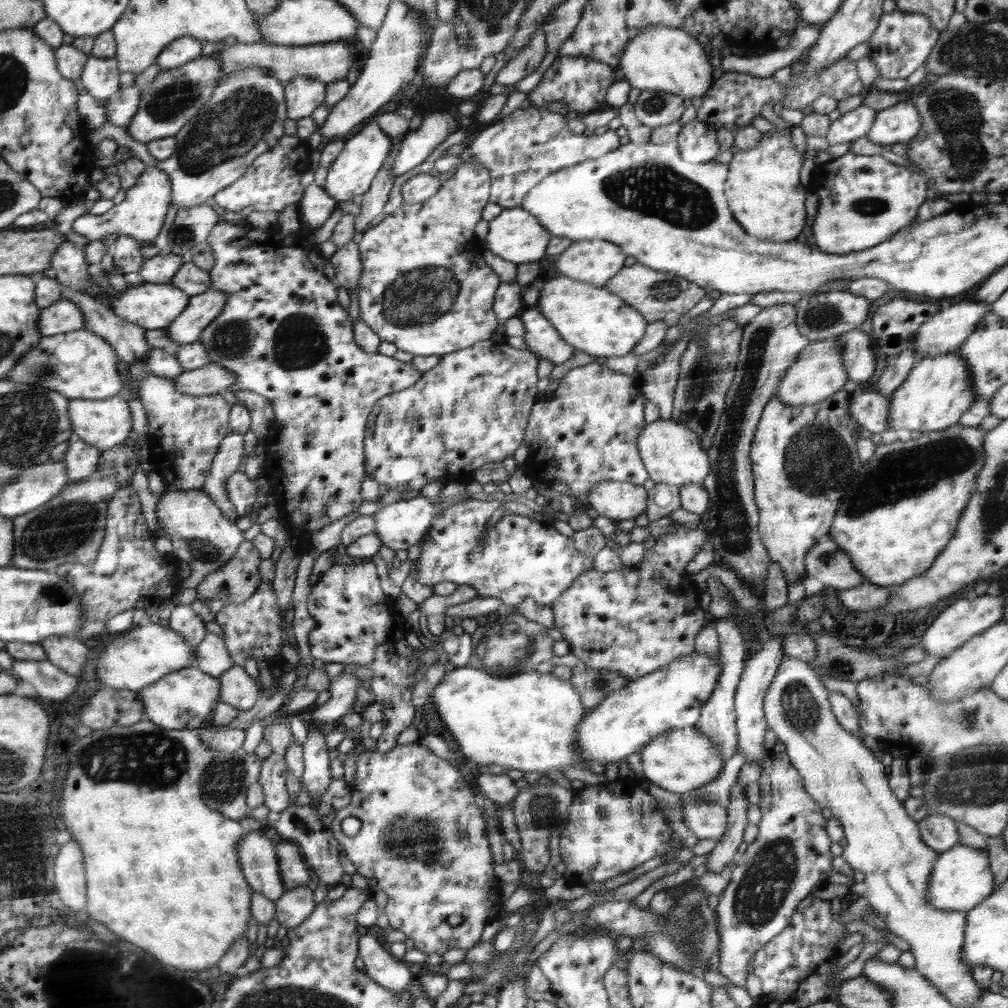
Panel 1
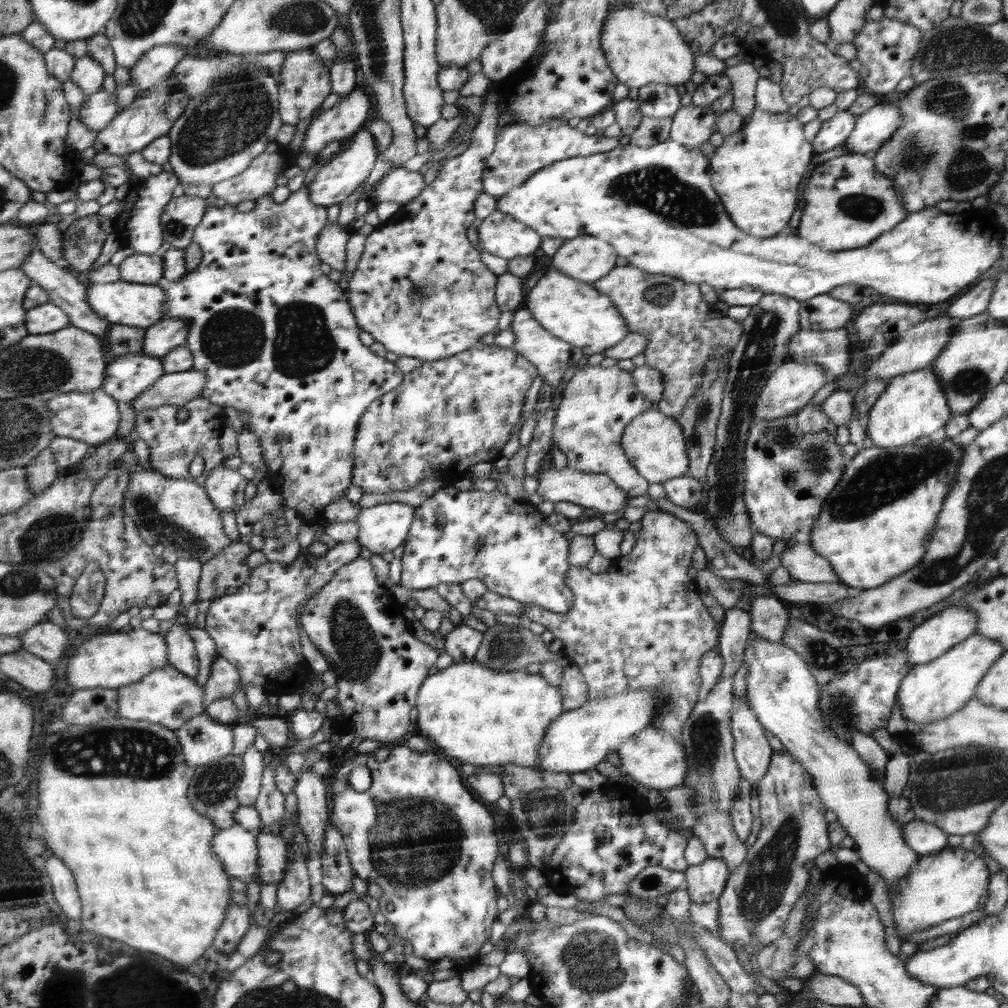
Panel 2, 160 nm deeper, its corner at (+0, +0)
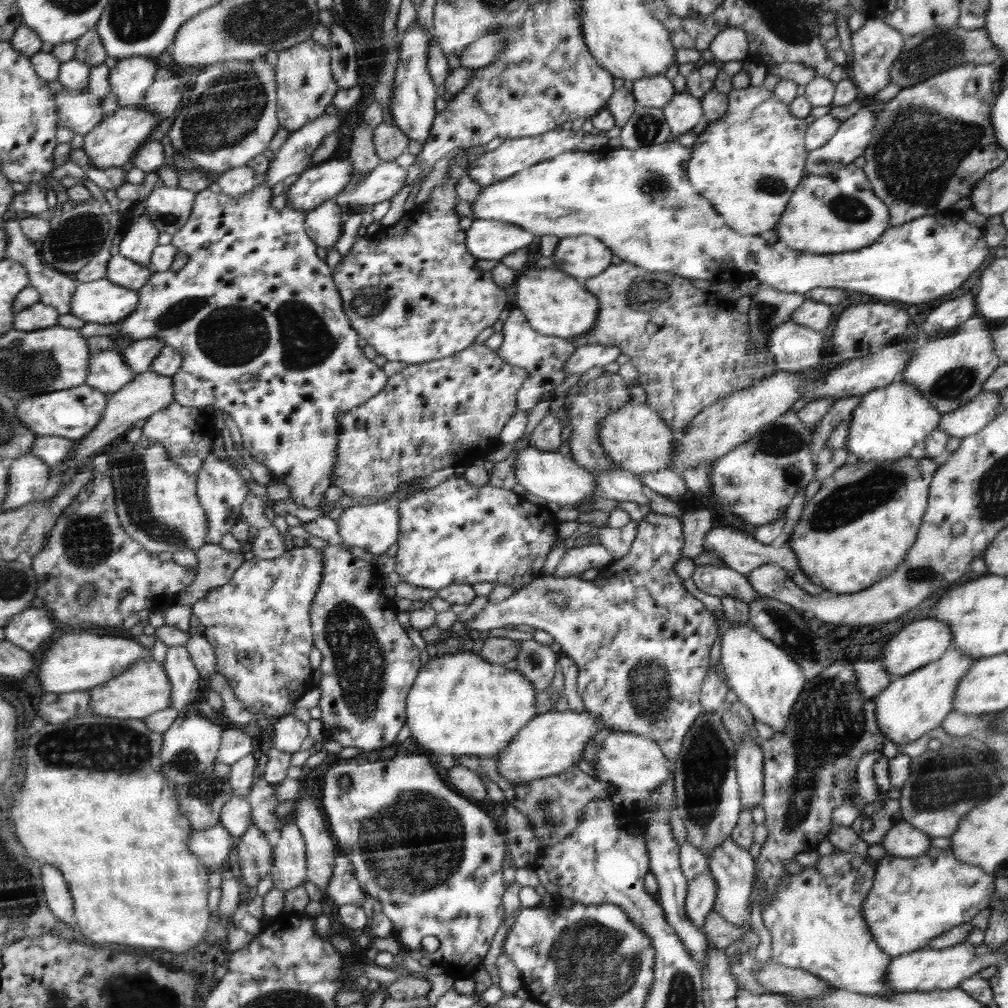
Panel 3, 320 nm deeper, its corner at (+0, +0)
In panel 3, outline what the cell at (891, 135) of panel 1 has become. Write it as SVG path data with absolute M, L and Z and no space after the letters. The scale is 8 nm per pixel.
M862 107L856 114L840 123L836 134L824 146L807 154L804 170L809 175L822 176L853 163L863 155L868 142L871 142L874 123L875 114Z

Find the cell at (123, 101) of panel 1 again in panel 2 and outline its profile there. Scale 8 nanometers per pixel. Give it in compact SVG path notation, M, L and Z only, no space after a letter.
M108 76L104 88L97 93L85 95L77 115L82 124L90 130L98 131L104 128L122 108L117 108L115 101L115 84L112 76Z

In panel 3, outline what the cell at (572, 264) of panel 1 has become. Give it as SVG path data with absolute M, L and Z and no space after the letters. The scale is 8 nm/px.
M594 236L562 238L552 260L558 270L576 276L578 280L594 278L606 270L612 262L612 253L607 243Z

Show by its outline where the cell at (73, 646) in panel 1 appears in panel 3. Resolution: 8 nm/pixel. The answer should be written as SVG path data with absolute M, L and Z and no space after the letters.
M28 607L3 626L4 638L34 653L50 644L56 625L47 608Z

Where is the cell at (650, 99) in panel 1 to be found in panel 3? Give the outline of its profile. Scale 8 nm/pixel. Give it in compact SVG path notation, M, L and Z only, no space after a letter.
M665 75L636 80L631 93L635 102L648 108L664 109L671 101L674 91L672 82Z

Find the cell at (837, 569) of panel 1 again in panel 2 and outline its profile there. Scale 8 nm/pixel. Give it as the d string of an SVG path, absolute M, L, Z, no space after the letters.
M800 530L796 532L792 540L796 540L791 548L787 548L783 551L782 558L780 558L780 564L789 570L789 574L792 579L802 582L837 582L837 576L834 574L832 565L824 557L820 557L818 553L814 552L812 545L810 544L810 532L809 530Z

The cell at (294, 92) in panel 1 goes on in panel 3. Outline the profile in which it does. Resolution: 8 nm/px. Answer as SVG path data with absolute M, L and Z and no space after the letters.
M310 39L278 53L275 68L277 83L277 117L282 128L290 132L323 116L340 90L331 69L331 50Z

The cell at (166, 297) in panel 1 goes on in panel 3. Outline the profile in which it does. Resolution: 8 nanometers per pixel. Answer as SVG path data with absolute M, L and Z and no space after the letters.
M107 279L79 283L71 298L71 314L86 323L112 325L139 305L139 291L128 290Z

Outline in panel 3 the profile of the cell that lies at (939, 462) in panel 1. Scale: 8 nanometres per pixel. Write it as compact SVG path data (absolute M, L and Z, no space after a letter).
M910 455L896 460L849 461L838 467L834 474L823 480L814 498L805 502L798 524L786 543L796 555L803 574L812 584L820 586L823 594L830 595L855 593L886 578L916 542L929 504L930 484L937 468L934 458L925 456L914 459Z

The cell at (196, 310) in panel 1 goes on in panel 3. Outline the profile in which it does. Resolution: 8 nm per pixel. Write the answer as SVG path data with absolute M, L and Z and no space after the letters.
M144 338L126 347L121 355L127 367L137 375L149 370L152 361L158 357L164 346L165 342L159 338Z

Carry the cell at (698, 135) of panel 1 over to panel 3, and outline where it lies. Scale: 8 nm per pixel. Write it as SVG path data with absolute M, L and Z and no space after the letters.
M687 91L673 93L663 113L670 127L671 139L692 132L691 129L695 124L703 119L700 99L690 95Z

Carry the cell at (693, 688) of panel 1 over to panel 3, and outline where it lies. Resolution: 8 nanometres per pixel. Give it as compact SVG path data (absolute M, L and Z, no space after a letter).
M548 711L532 718L515 734L515 740L497 758L498 772L510 782L530 782L542 777L551 777L564 772L584 758L583 749L589 738L596 734L599 727L605 726L603 720L590 711L582 713L568 711Z

